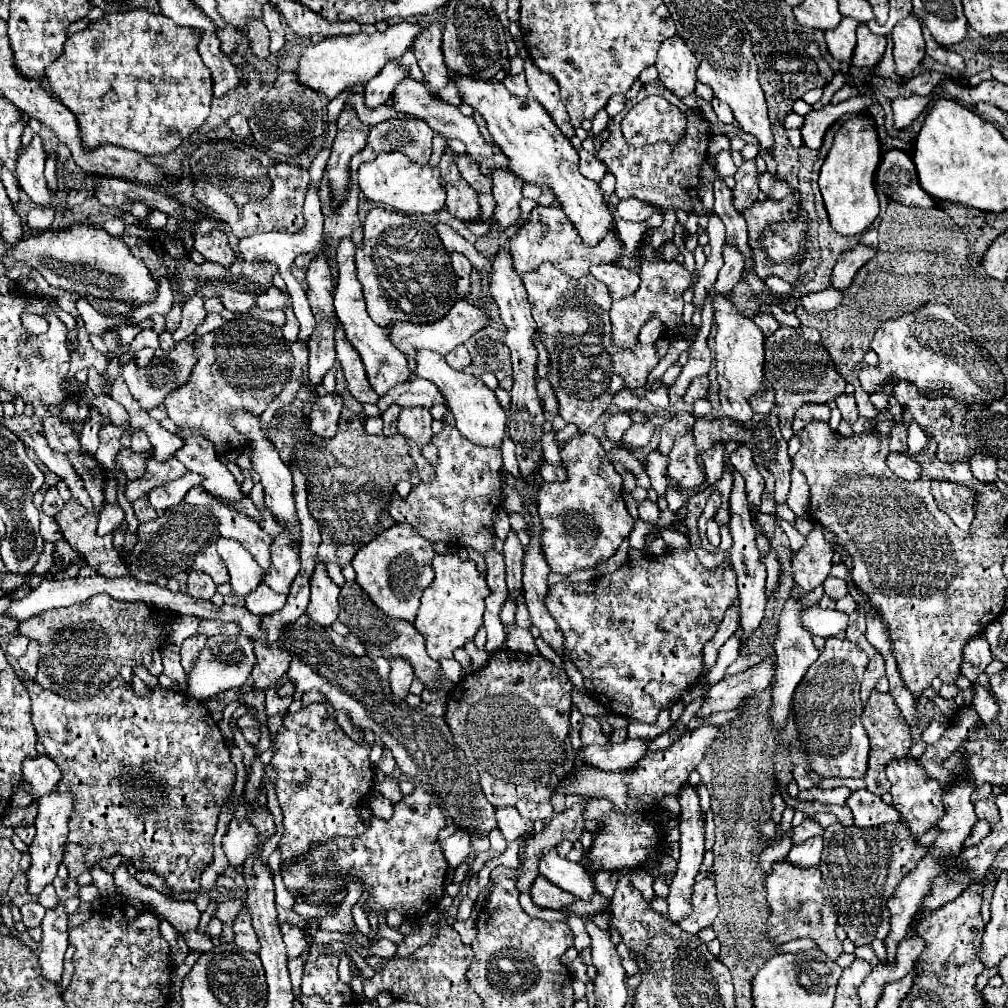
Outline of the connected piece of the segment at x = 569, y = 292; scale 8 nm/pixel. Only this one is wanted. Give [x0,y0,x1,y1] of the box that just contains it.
[523,265,659,431]

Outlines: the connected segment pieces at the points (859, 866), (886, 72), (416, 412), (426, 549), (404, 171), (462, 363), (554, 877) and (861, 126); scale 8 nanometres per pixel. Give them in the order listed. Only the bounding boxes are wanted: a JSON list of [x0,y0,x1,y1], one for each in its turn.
[[819,821,931,945],[875,39,901,81],[399,407,431,447],[351,523,433,623],[357,153,445,213],[445,345,471,369],[539,847,595,899],[819,115,881,237]]

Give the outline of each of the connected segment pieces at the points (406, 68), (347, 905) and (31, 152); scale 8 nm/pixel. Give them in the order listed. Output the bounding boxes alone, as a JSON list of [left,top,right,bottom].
[[365,51,423,109],[317,883,363,933],[17,135,51,207]]

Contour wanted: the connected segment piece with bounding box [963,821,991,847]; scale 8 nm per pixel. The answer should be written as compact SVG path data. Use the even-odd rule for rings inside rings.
M977 821L975 823L975 827L973 827L973 831L971 831L971 835L965 839L965 847L973 847L973 845L977 845L979 841L983 841L987 835L991 833L991 827L985 823L985 821Z

